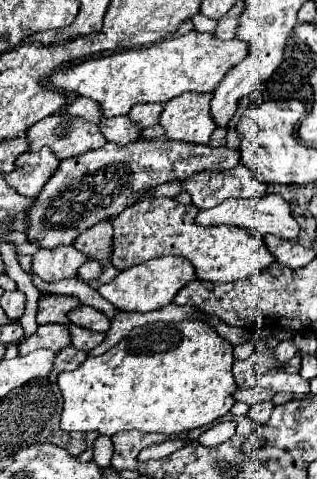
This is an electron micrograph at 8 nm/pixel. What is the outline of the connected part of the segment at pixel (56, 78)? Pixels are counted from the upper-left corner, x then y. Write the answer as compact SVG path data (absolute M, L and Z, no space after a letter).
M191 30L177 38L165 38L147 48L133 48L101 58L83 60L59 70L49 78L59 90L77 92L103 106L105 116L123 116L133 104L165 104L183 92L213 92L219 80L247 56L249 46L243 40L219 40L215 34Z

